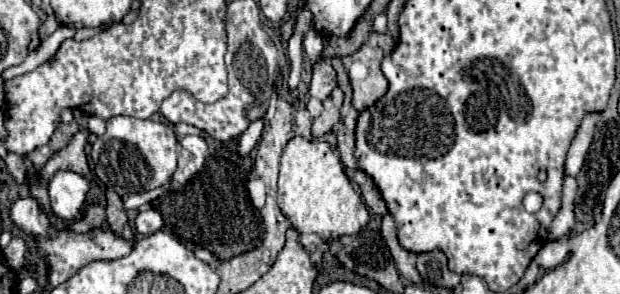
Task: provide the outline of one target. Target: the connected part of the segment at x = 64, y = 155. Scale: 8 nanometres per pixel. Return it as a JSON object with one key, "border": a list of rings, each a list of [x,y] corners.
{"border":[[[80,130],[66,148],[62,148],[60,152],[56,152],[56,156],[52,156],[44,168],[40,170],[40,178],[44,182],[48,182],[58,170],[72,170],[80,176],[86,176],[90,172],[88,168],[88,160],[84,154],[84,146],[88,142],[88,130]]]}

